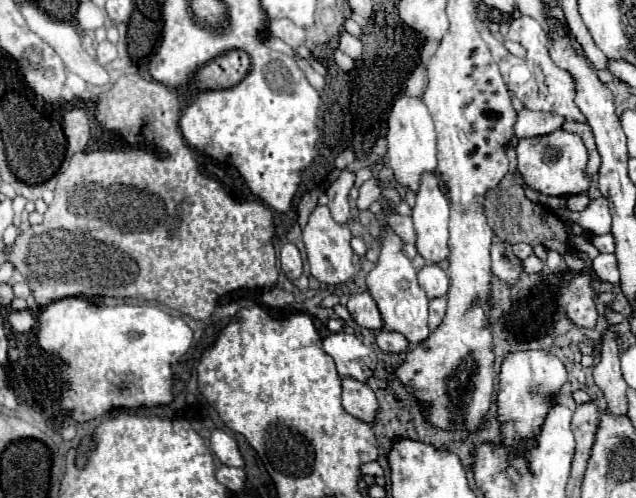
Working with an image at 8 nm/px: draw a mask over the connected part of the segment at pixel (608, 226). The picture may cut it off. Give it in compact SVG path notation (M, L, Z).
M602 196L592 200L592 204L582 212L556 210L556 214L562 220L572 218L576 224L580 224L586 232L592 232L592 234L610 234L610 230L612 230L612 216L608 210L608 200Z

